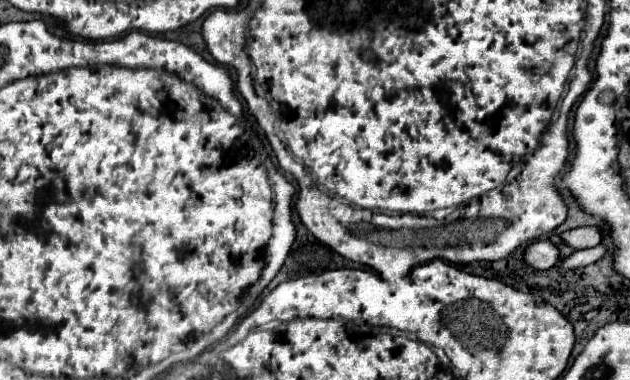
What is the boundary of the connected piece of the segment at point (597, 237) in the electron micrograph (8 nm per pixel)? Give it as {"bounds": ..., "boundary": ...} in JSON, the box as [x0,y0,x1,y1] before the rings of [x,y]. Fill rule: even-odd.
{"bounds":[562,226,602,250],"boundary":[[[582,226],[582,228],[574,228],[574,230],[564,232],[562,238],[572,248],[582,250],[582,248],[594,248],[594,246],[598,246],[602,242],[602,232],[596,226]]]}

